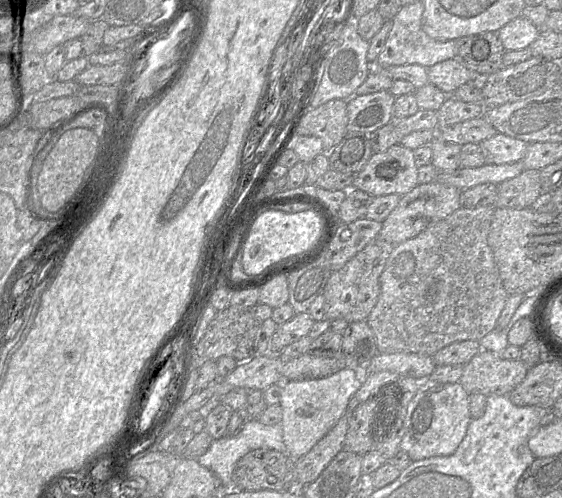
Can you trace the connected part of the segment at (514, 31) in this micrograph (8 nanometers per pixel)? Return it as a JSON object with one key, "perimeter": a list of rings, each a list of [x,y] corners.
{"perimeter":[[[519,16],[503,26],[498,32],[499,39],[506,51],[529,48],[537,39],[541,29],[531,21]]]}

